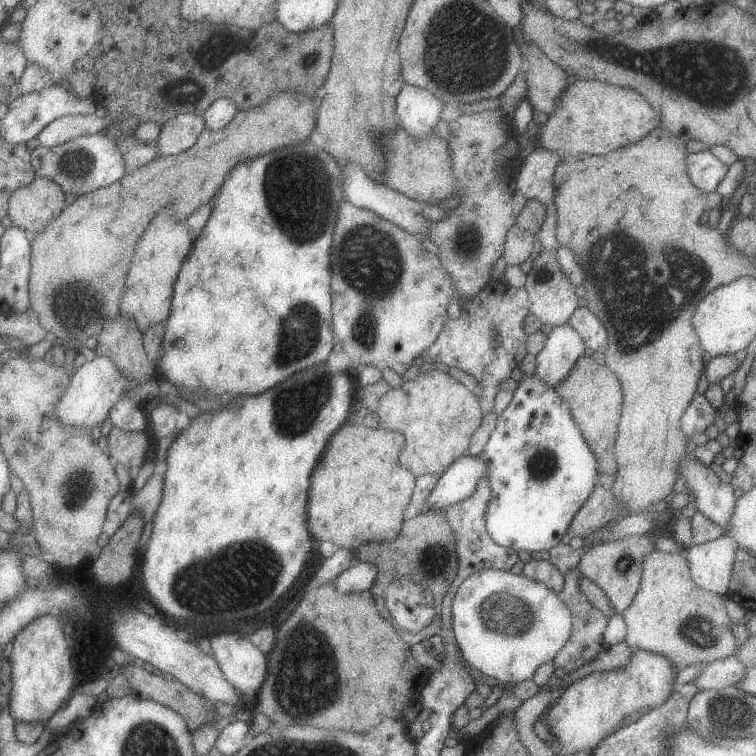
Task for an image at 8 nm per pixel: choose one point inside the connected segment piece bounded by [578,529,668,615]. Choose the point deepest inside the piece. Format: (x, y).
(615, 566)

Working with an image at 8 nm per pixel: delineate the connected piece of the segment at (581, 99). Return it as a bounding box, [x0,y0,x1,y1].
[540,79,660,157]

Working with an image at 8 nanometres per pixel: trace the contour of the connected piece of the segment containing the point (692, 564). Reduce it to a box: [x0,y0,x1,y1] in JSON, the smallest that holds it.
[687,534,738,596]

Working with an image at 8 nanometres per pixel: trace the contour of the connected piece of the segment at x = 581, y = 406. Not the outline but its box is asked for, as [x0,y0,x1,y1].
[555,355,622,474]

